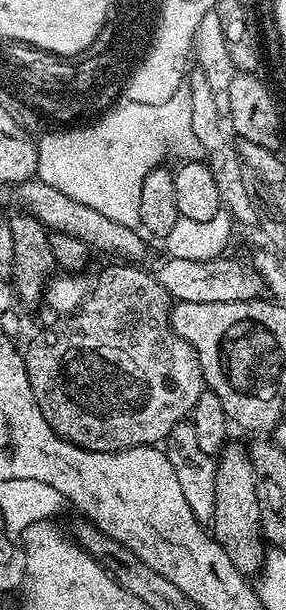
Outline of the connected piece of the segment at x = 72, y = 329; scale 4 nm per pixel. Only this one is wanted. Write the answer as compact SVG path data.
M117 264L121 266L107 266L99 274L99 279L93 282L86 300L79 305L74 314L60 317L59 322L47 326L31 343L23 354L23 363L29 376L29 384L33 388L33 396L37 400L37 408L41 408L41 416L67 442L80 446L93 452L113 452L114 450L128 450L134 446L153 446L167 440L173 432L175 425L182 423L190 415L197 398L205 388L203 381L203 369L197 360L197 352L181 336L177 336L171 327L172 298L161 288L161 284L155 279L150 269L141 269L135 264Z

